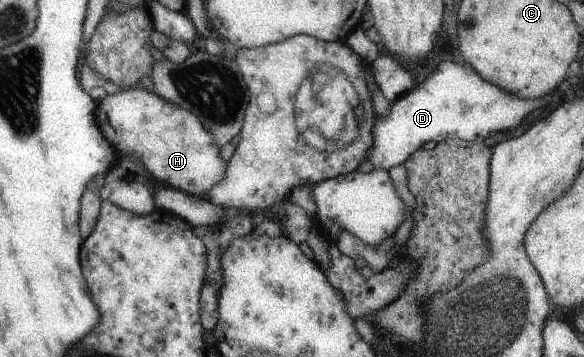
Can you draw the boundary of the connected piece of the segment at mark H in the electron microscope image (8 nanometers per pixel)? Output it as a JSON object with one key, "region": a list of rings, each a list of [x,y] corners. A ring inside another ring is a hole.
{"region":[[[123,88],[112,95],[105,95],[97,102],[96,119],[100,123],[101,131],[104,132],[105,139],[113,144],[122,155],[137,155],[139,161],[143,163],[145,170],[153,175],[155,181],[175,188],[189,196],[200,198],[209,191],[219,179],[225,175],[227,161],[220,157],[220,148],[217,143],[213,143],[213,135],[205,129],[204,124],[197,119],[197,115],[181,109],[167,99],[159,97],[149,89]]]}

